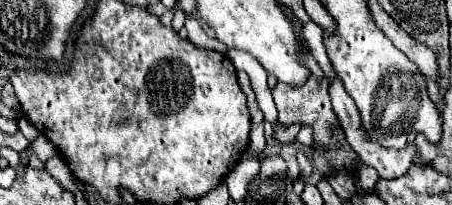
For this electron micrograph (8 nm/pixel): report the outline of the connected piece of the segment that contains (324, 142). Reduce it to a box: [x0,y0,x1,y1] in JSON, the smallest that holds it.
[273,76,363,176]

